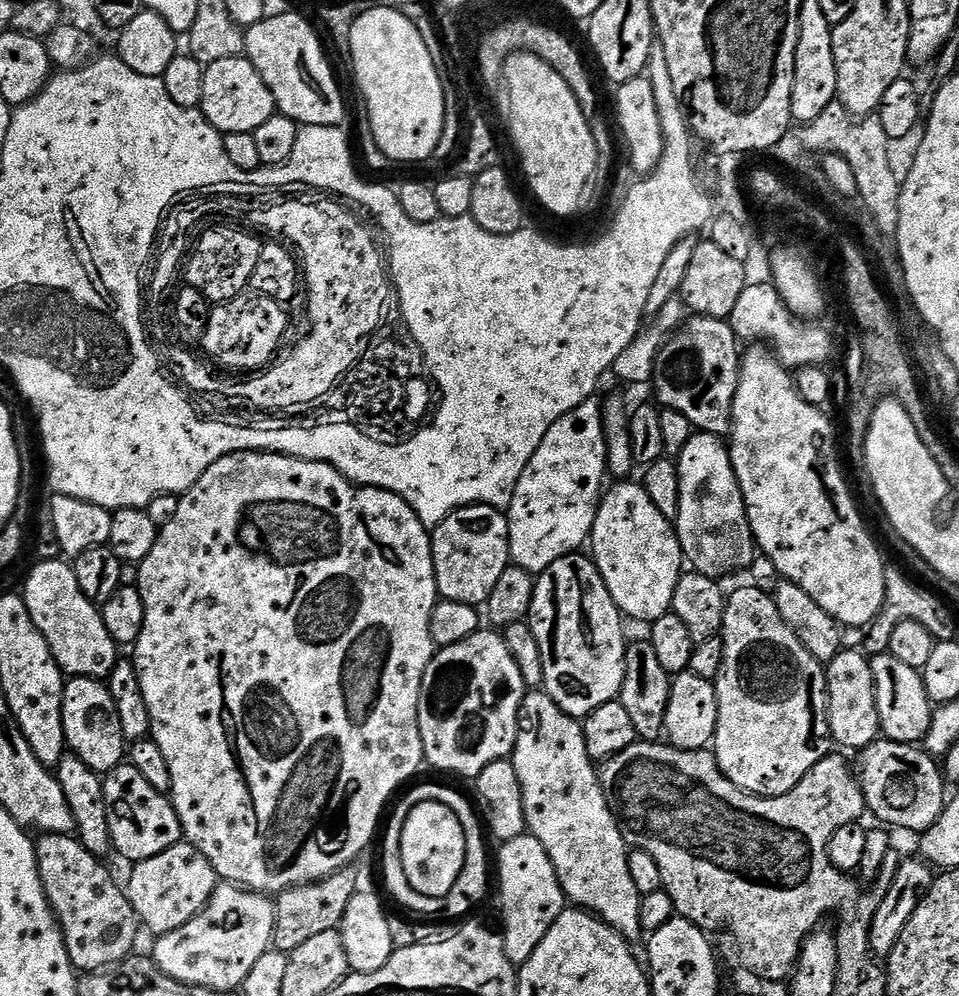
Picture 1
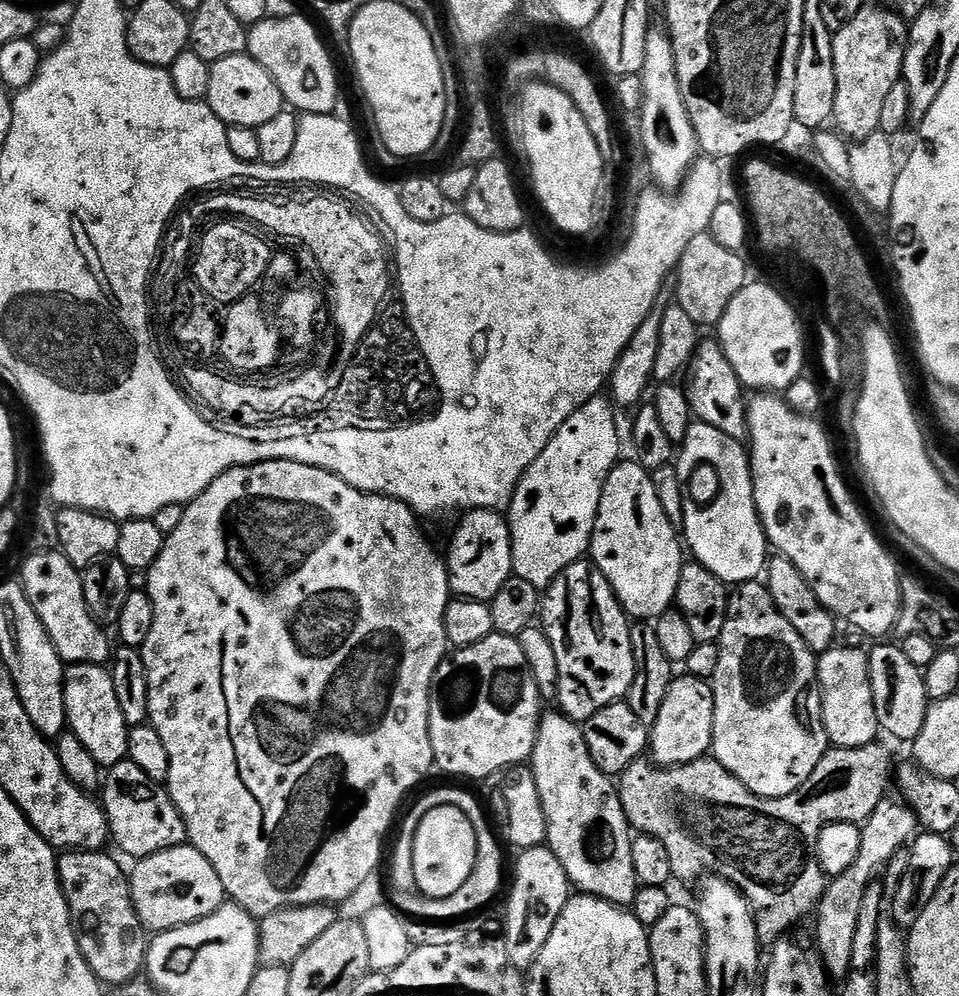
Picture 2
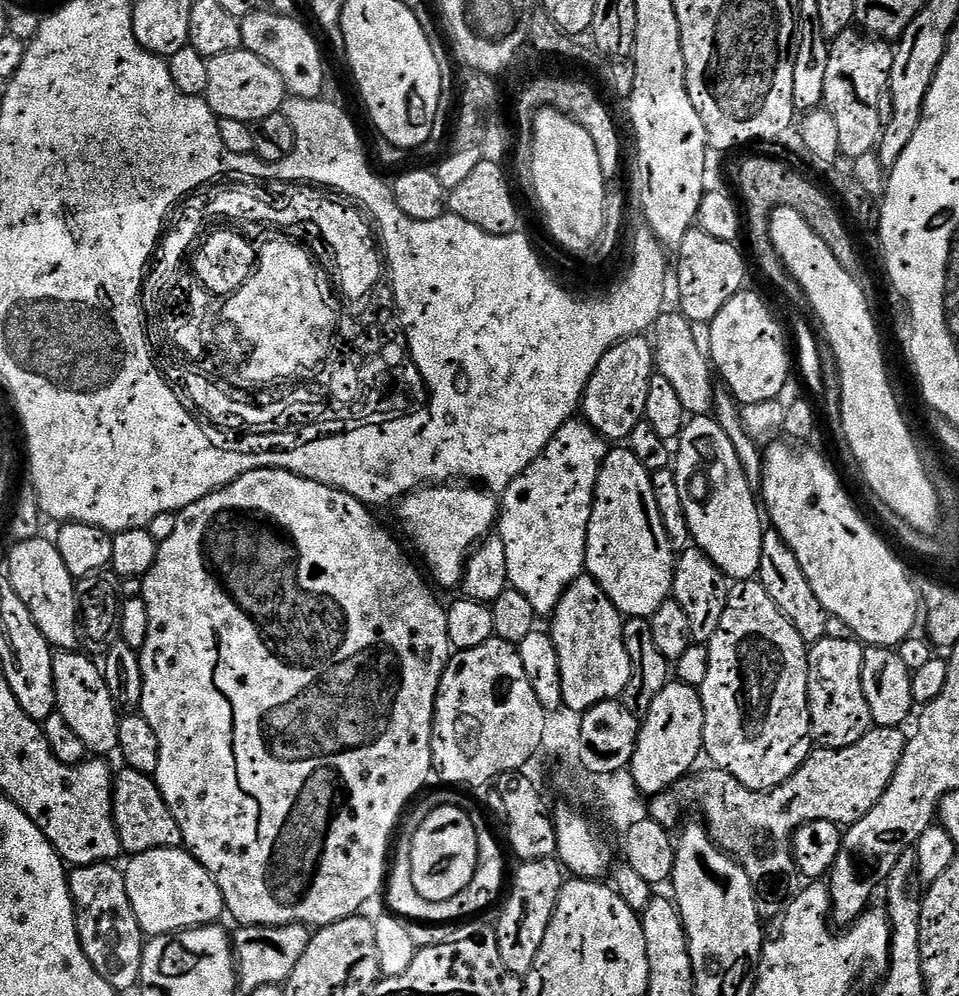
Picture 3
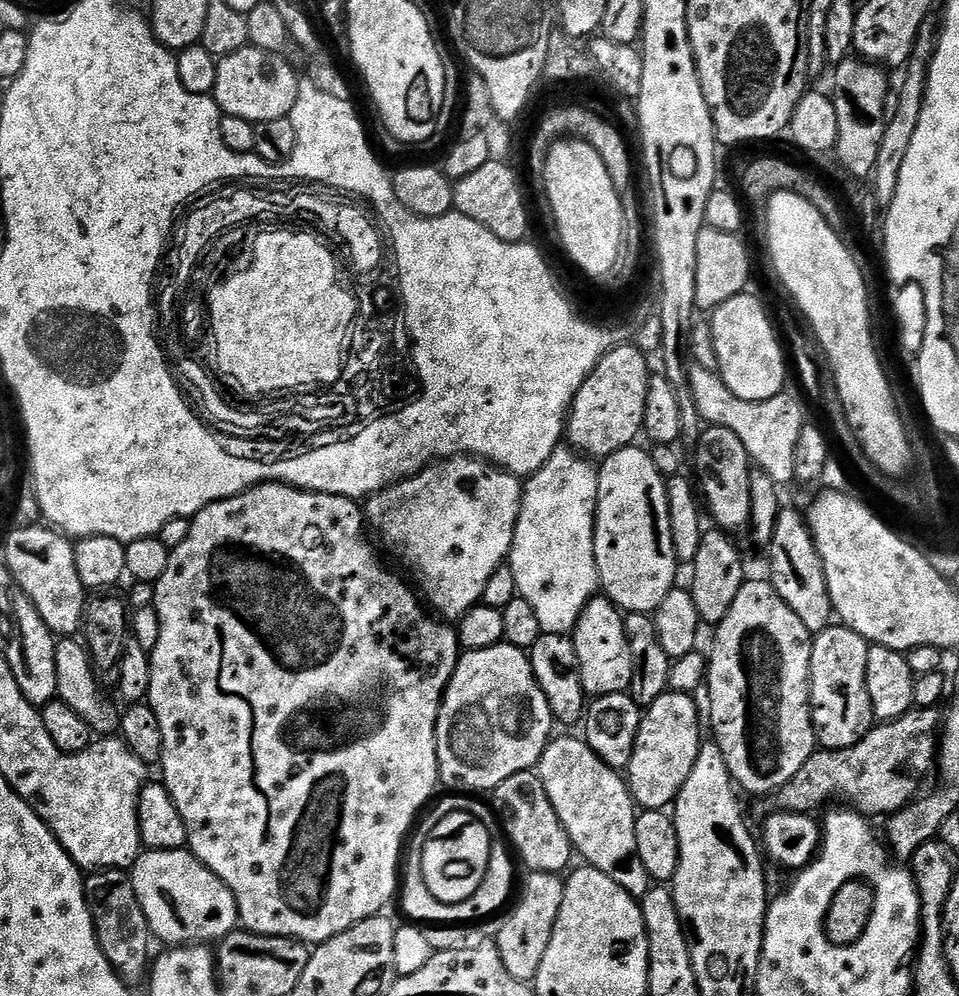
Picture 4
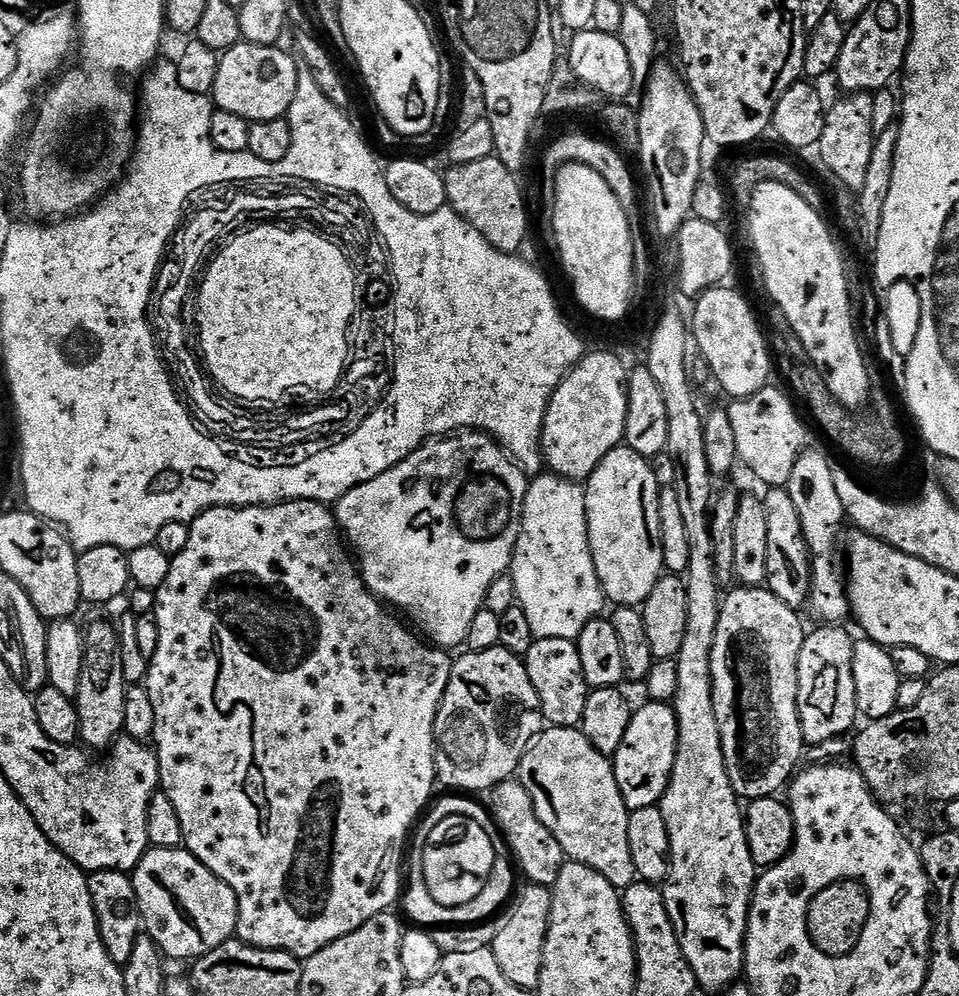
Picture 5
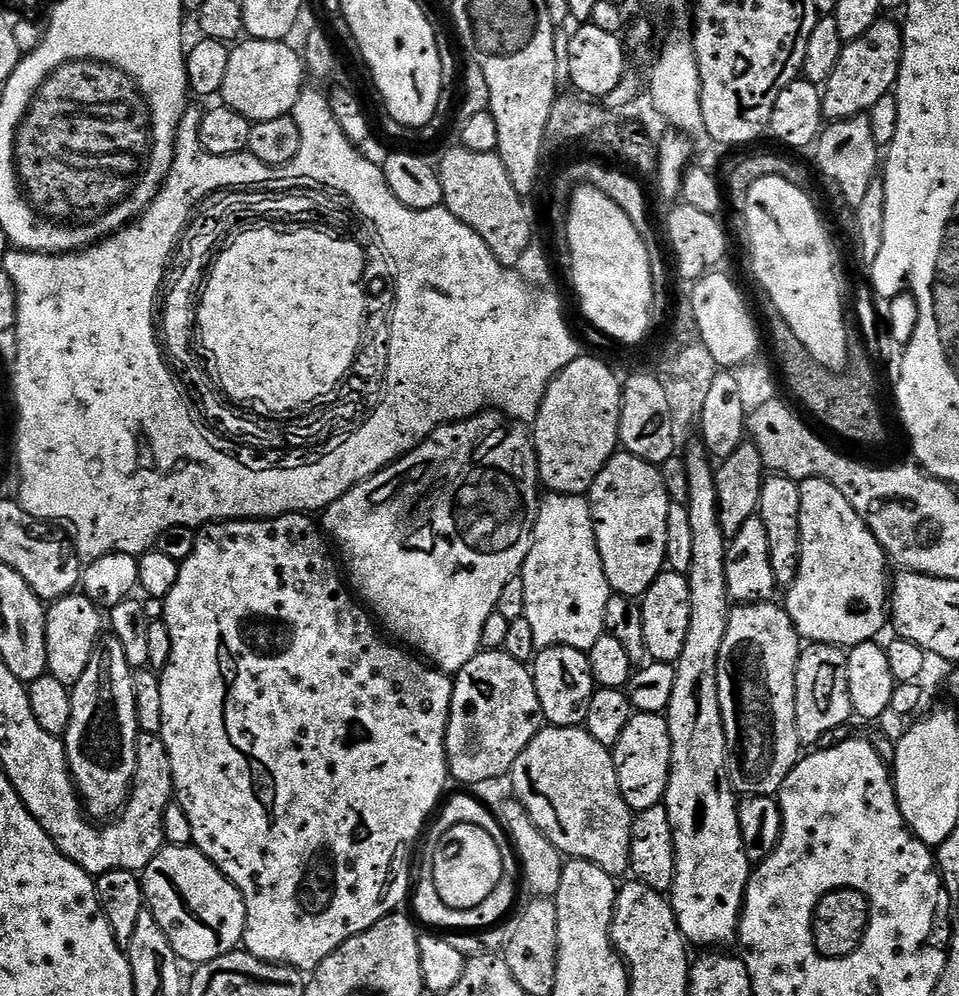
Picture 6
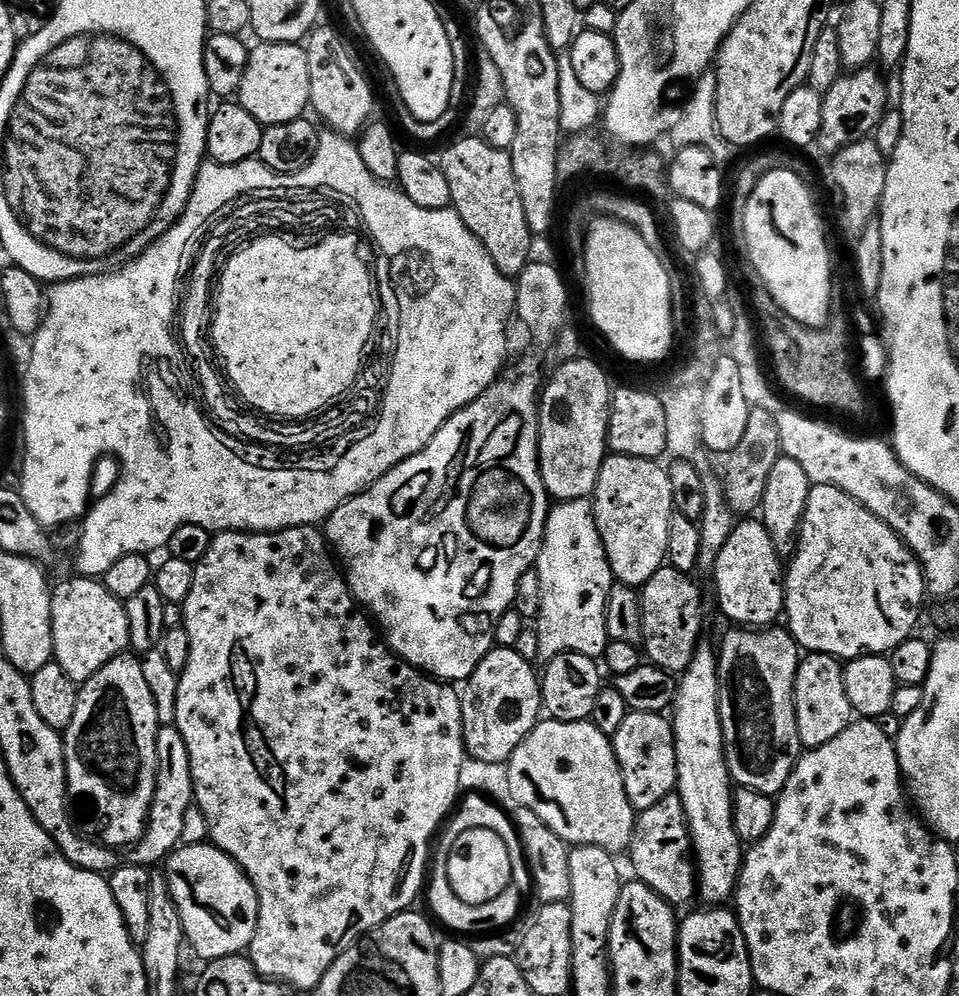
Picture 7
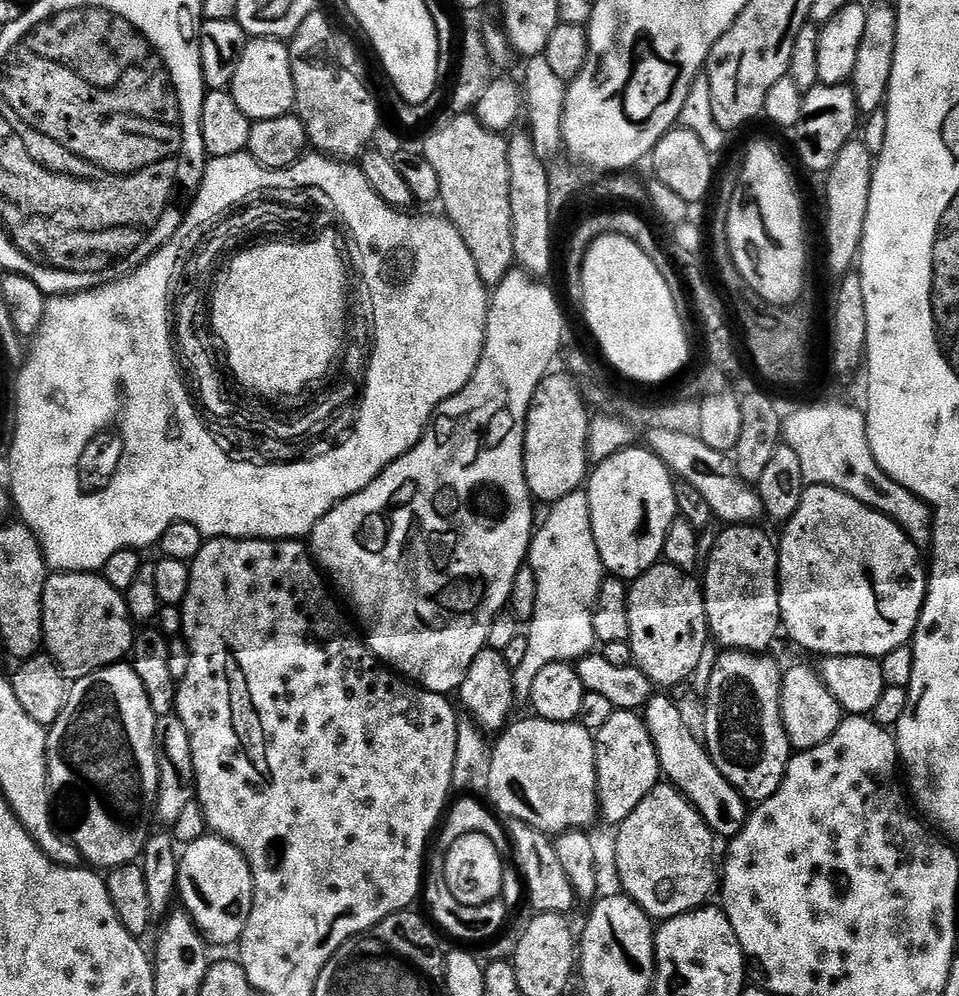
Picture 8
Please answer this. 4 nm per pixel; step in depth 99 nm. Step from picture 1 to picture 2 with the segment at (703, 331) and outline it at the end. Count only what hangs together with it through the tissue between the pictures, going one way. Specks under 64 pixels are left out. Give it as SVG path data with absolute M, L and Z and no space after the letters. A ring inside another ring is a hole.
M705 339L697 347L686 369L688 381L682 387L688 404L692 407L692 415L701 424L709 424L722 430L722 434L730 434L730 438L744 442L748 439L748 405L746 388L740 383L738 374L727 361L726 354L715 339Z

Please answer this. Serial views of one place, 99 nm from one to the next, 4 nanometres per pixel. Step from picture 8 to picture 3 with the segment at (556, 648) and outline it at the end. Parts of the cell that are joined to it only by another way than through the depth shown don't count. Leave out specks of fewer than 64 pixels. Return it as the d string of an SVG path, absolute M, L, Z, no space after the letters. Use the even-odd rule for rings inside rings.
M573 418L556 431L554 438L536 459L502 493L502 511L498 516L498 538L506 546L508 583L528 598L537 617L548 618L555 612L566 589L585 575L588 527L596 501L596 483L610 451L605 440L587 420Z

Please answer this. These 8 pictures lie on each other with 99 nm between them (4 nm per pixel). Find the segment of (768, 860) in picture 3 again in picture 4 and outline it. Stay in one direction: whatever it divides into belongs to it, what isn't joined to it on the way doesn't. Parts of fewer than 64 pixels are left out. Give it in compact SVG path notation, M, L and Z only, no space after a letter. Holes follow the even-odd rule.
M917 707L907 712L902 718L880 722L871 732L864 735L861 740L849 748L833 748L831 750L817 750L813 752L806 766L794 774L789 784L785 784L778 793L779 807L785 812L815 813L815 808L823 809L824 800L831 796L845 796L847 803L855 811L864 813L869 818L881 818L900 812L913 800L917 799L921 791L920 784L935 769L938 758L938 733L942 728L942 716L935 707Z

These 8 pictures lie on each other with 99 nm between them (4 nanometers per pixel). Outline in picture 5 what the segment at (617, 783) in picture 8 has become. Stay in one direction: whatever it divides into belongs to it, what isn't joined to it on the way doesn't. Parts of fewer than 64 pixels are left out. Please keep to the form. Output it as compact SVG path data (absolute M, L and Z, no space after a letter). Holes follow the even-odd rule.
M647 702L635 709L627 736L614 757L618 786L632 812L654 808L664 799L680 746L680 722L676 709L668 702Z

